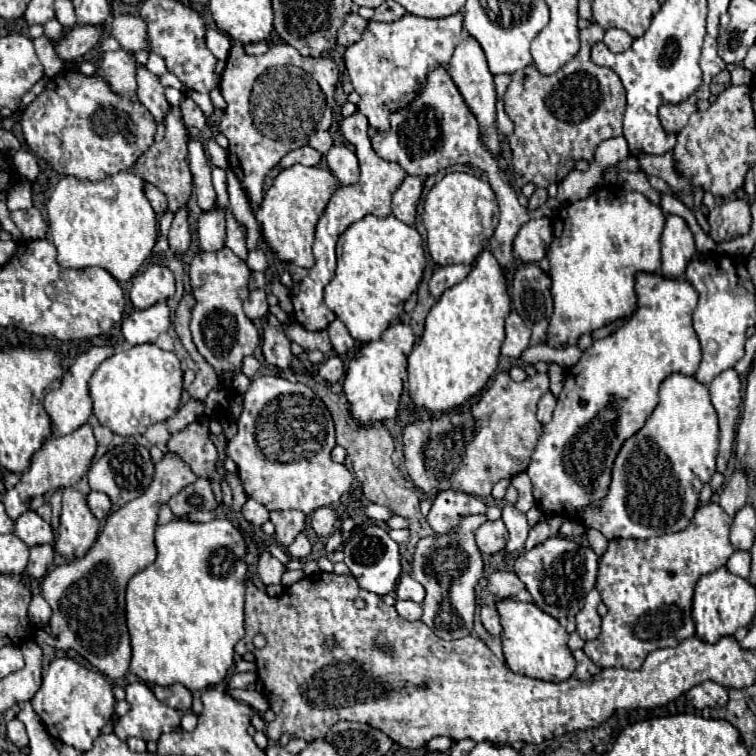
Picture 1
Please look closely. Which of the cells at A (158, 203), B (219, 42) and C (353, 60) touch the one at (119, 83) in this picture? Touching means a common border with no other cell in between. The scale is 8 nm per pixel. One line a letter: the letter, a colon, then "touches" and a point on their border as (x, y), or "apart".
A: apart
B: apart
C: apart

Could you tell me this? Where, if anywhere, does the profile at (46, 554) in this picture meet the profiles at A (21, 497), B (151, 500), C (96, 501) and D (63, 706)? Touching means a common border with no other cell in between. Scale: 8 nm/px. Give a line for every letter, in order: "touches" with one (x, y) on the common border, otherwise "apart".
A: apart
B: touches (46, 573)
C: apart
D: apart

